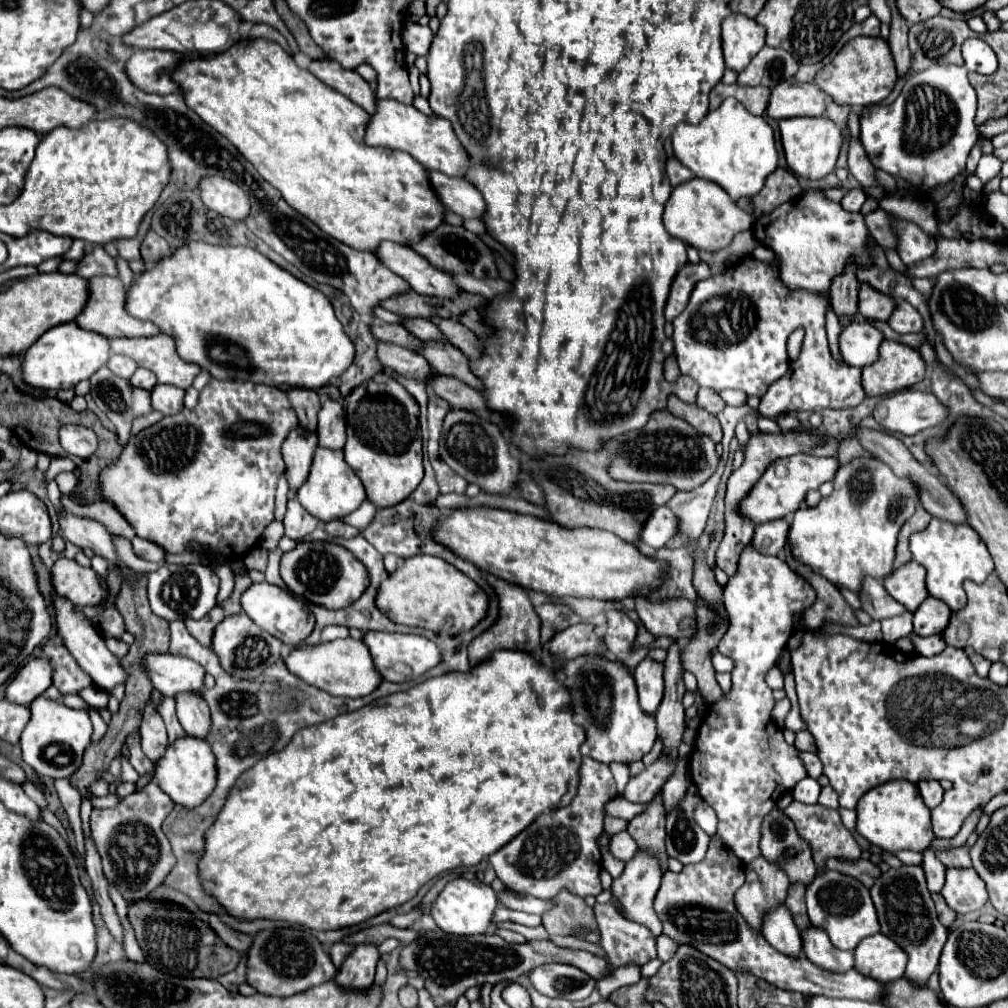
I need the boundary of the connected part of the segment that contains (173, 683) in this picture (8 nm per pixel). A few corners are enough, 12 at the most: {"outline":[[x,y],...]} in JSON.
{"outline":[[148,653],[142,667],[156,691],[202,691],[204,667],[172,653]]}

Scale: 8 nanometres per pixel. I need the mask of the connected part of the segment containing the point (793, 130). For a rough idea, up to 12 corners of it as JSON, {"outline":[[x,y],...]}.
{"outline":[[828,117],[780,121],[788,167],[828,175],[842,145]]}

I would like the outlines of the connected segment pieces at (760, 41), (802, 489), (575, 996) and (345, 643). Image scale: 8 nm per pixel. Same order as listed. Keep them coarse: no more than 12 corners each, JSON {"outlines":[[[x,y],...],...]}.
{"outlines":[[[732,13],[722,21],[726,67],[742,71],[764,47],[766,29]],[[794,455],[766,469],[742,515],[786,519],[832,481],[836,457]],[[556,963],[532,969],[530,983],[546,997],[586,999],[590,975]],[[352,637],[296,647],[286,667],[338,697],[382,683],[366,643]]]}

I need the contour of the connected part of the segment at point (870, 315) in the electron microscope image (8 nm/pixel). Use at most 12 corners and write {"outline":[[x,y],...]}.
{"outline":[[860,285],[858,311],[870,321],[888,321],[894,301]]}

